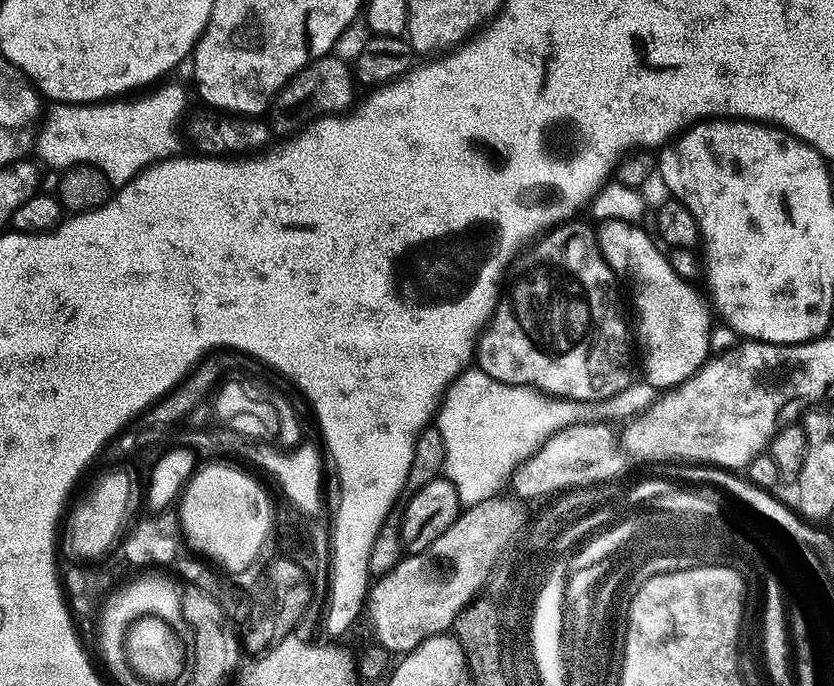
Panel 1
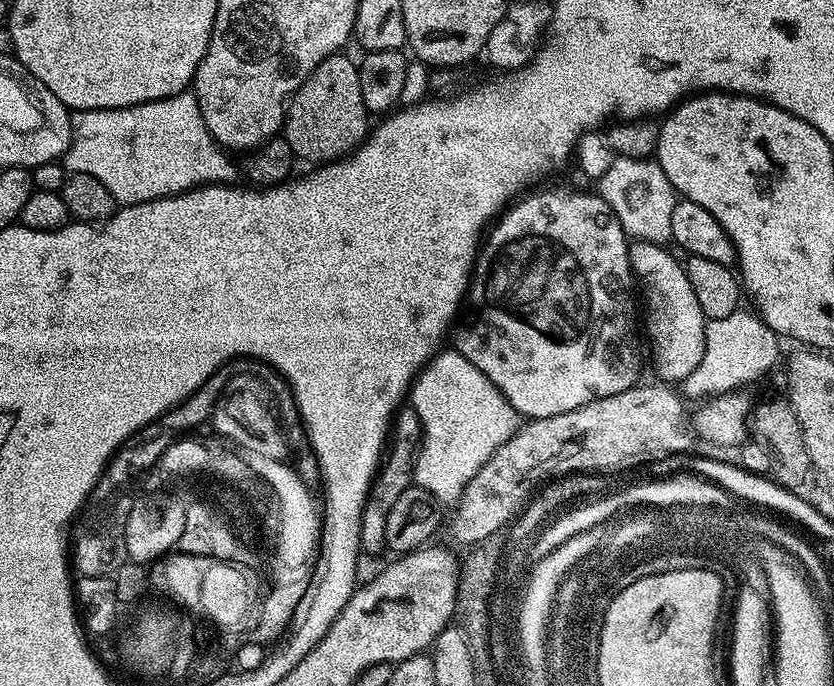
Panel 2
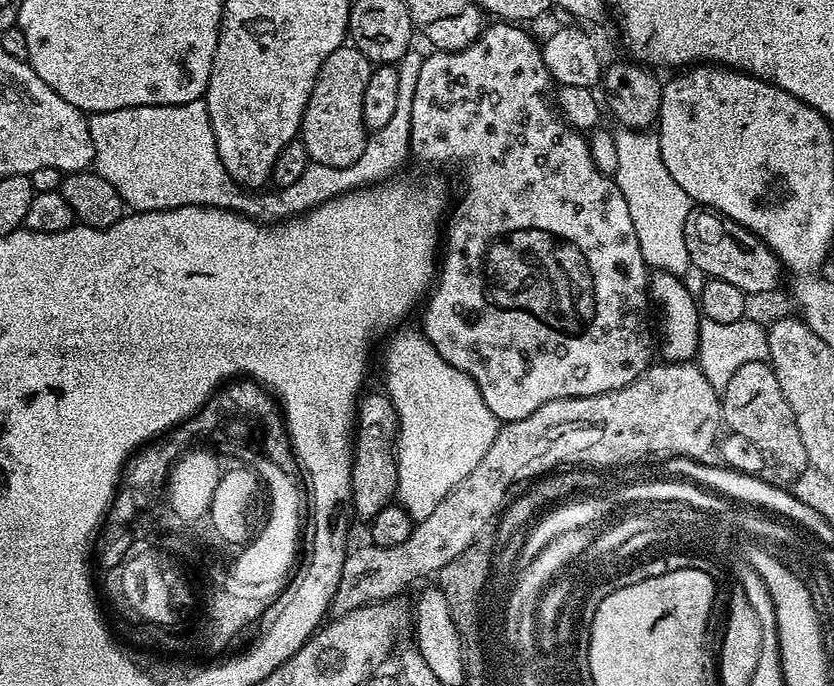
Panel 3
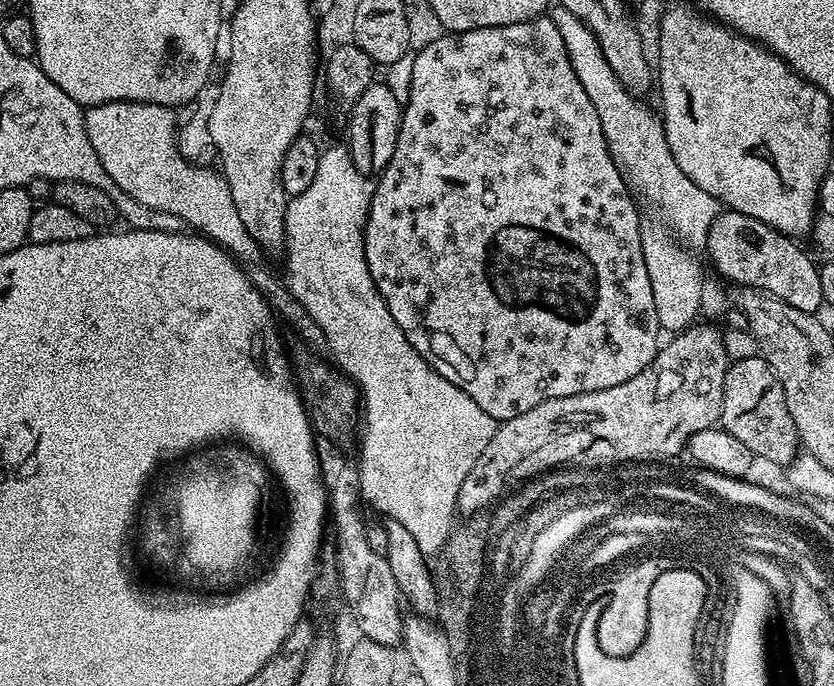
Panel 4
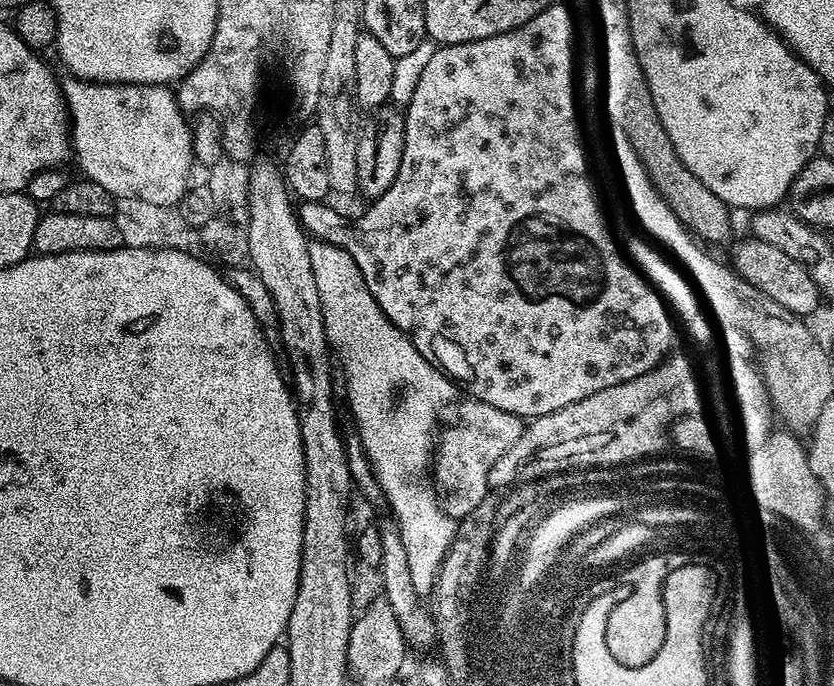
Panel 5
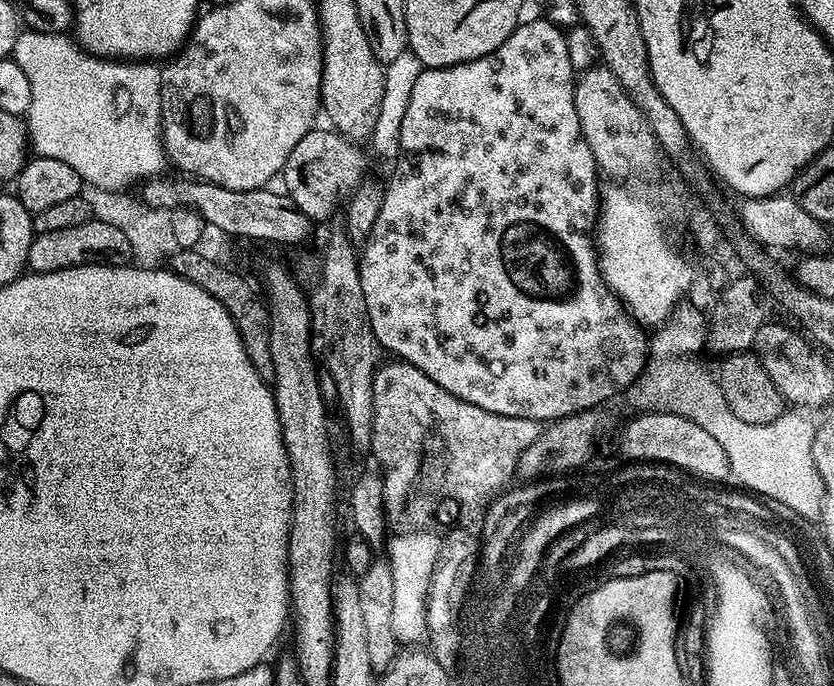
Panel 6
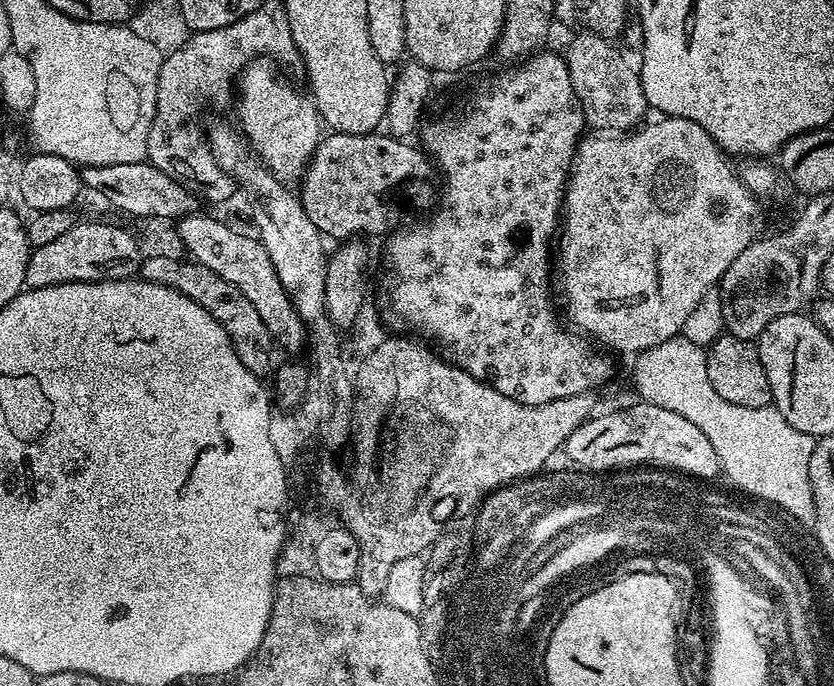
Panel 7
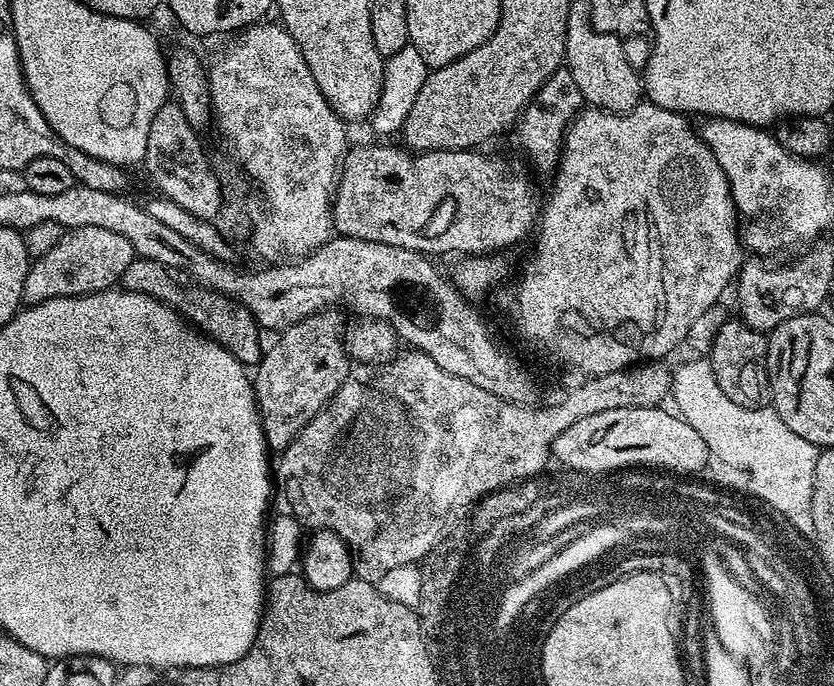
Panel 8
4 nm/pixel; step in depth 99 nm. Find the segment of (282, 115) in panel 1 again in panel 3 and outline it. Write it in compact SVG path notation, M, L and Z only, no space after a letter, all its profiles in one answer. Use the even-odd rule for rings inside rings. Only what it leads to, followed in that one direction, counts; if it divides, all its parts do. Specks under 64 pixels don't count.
M341 46L322 62L298 133L311 163L335 168L350 166L367 150L370 132L364 127L362 94L366 94L366 82L370 82L373 67L372 61L351 46Z

